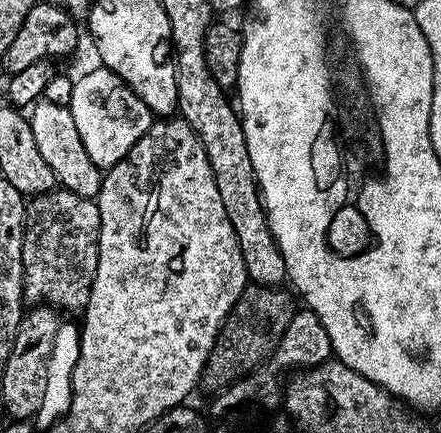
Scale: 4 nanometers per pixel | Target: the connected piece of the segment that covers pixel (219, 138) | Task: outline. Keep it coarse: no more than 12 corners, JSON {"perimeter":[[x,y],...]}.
{"perimeter":[[219,85],[178,110],[206,148],[249,279],[286,260],[260,201],[244,123]]}

